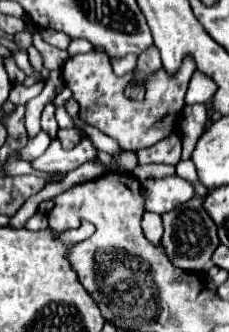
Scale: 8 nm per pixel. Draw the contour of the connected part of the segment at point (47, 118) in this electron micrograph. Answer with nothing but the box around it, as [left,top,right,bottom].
[40,100,59,139]

